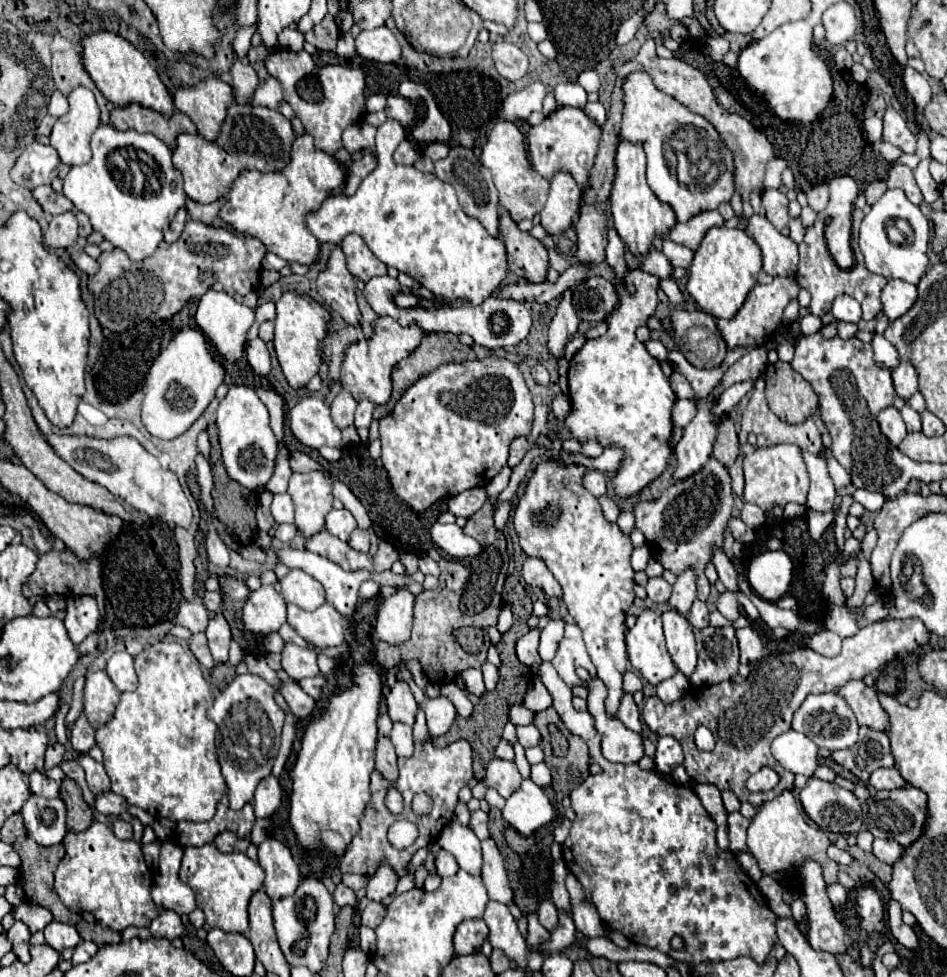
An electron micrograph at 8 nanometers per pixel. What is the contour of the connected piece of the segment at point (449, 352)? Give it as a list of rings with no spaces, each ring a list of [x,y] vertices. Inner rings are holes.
[[[430,332],[430,334],[424,334],[424,340],[420,342],[420,348],[416,348],[414,352],[410,352],[408,358],[400,360],[400,364],[396,364],[396,368],[392,370],[392,396],[390,396],[390,402],[384,404],[384,406],[376,406],[374,408],[374,418],[380,420],[384,418],[386,414],[392,412],[396,400],[402,396],[402,392],[406,388],[410,388],[418,378],[430,374],[432,370],[436,370],[440,364],[448,364],[448,362],[464,362],[464,360],[476,360],[476,354],[470,346],[464,346],[458,336],[454,334],[448,334],[448,332]],[[414,378],[414,380],[412,380]]]

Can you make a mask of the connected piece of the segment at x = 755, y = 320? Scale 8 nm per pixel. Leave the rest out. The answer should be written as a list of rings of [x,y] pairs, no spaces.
[[[776,276],[772,284],[756,284],[750,290],[742,308],[736,312],[736,316],[732,316],[730,320],[716,318],[716,324],[720,328],[724,342],[728,346],[746,346],[746,344],[762,346],[762,344],[766,344],[772,338],[776,326],[782,322],[784,308],[788,306],[790,300],[794,300],[798,296],[798,292],[800,292],[800,286],[796,284],[796,280],[786,278],[786,276]]]

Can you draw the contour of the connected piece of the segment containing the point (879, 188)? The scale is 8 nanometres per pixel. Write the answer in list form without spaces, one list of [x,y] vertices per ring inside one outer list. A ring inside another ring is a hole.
[[[876,180],[876,182],[870,182],[868,186],[866,186],[866,190],[864,190],[864,194],[866,194],[866,200],[868,200],[868,204],[874,204],[884,192],[886,192],[888,188],[886,188],[886,182],[884,180]]]

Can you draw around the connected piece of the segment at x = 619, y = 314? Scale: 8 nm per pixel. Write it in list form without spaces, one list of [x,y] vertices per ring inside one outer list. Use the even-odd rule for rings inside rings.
[[[632,270],[622,280],[620,302],[608,318],[608,332],[596,340],[586,340],[582,350],[570,360],[568,370],[572,412],[566,416],[564,426],[582,444],[598,438],[602,446],[622,446],[626,450],[626,460],[614,478],[614,490],[620,498],[640,492],[648,482],[660,476],[672,454],[668,438],[672,434],[670,412],[674,392],[658,360],[652,358],[634,336],[636,328],[644,326],[656,310],[658,286],[658,276]],[[626,286],[634,286],[636,290],[628,292]]]

